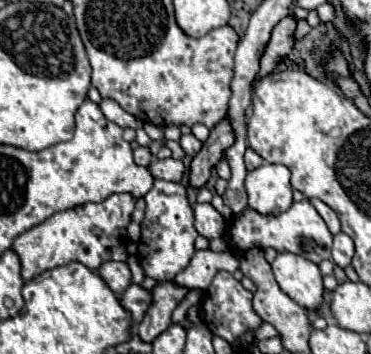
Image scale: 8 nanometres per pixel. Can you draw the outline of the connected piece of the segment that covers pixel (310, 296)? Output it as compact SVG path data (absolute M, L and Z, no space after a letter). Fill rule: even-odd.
M282 251L276 255L272 271L280 289L288 297L292 297L298 305L302 305L308 311L318 311L324 287L316 263L302 259L302 255Z

